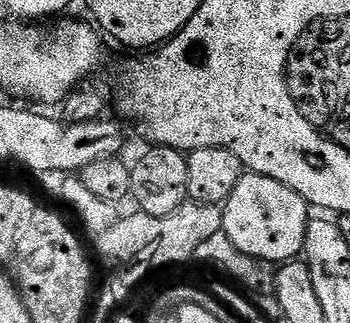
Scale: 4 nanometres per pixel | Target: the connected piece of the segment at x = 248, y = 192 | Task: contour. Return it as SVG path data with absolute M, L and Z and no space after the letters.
M246 172L235 183L221 214L224 233L241 252L268 263L294 260L301 253L311 220L311 206L291 187L258 173Z

